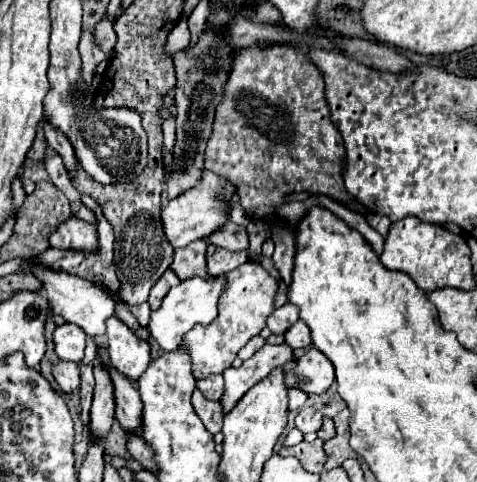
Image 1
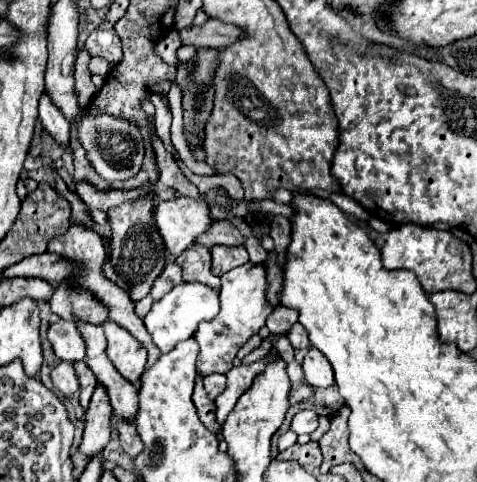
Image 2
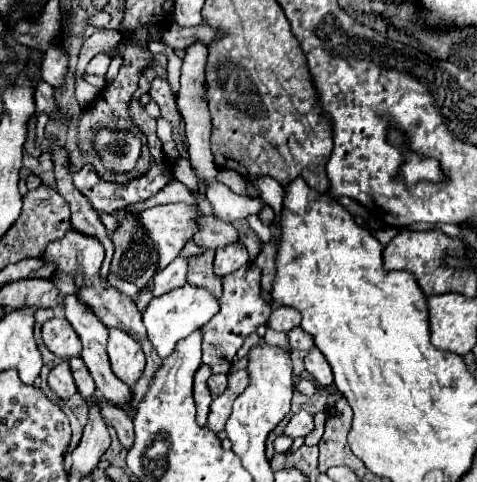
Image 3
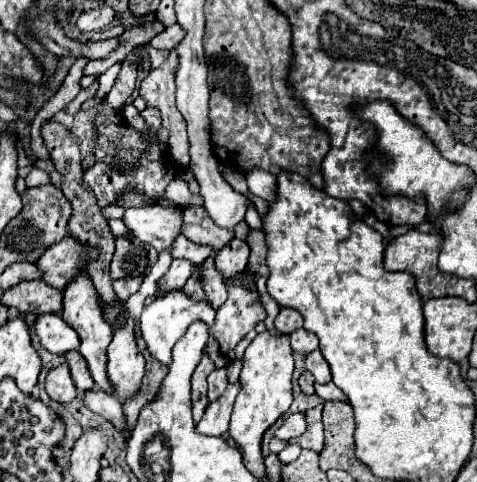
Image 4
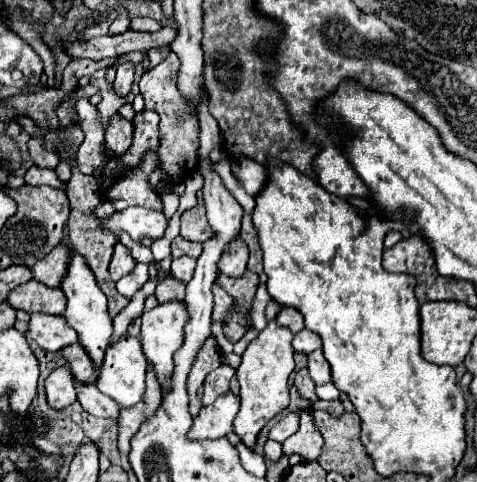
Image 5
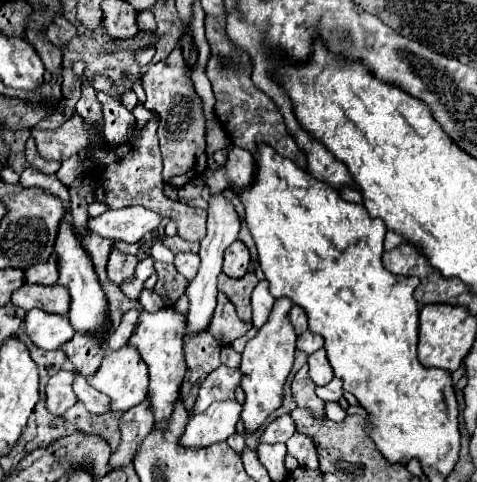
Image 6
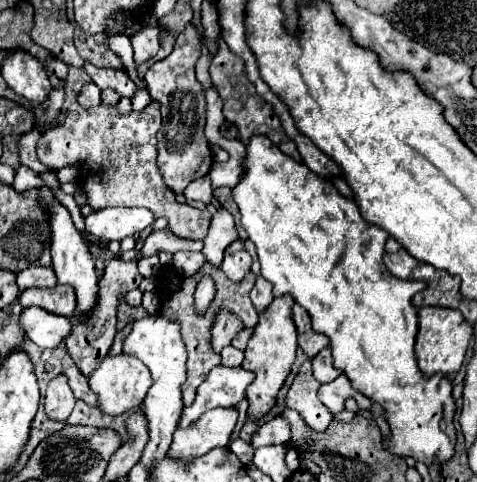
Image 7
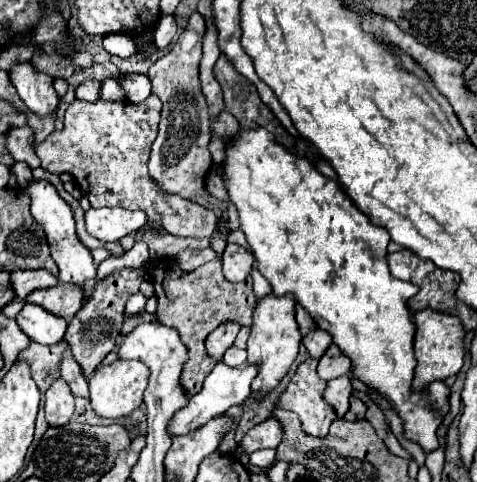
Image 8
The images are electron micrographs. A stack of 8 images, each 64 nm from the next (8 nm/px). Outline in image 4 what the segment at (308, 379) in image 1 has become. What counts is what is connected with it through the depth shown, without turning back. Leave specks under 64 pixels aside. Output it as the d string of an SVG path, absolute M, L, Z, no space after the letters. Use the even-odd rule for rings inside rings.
M314 350L314 352L310 352L310 354L306 356L306 368L308 368L308 372L316 378L316 382L320 382L320 384L326 384L326 382L332 380L328 362L324 360L324 356L322 356L320 350Z

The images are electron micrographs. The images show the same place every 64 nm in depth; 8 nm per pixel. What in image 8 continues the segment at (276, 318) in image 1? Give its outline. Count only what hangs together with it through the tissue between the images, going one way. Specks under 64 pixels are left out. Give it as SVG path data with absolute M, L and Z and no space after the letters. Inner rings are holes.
M300 304L296 306L296 322L298 322L298 328L300 328L302 334L308 334L316 326L314 320L312 320L312 316L304 308L300 308Z

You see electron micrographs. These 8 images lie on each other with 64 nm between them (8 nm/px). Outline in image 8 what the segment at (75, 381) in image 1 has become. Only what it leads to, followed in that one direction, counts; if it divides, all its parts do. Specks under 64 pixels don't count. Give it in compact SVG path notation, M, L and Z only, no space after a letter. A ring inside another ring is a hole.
M58 378L46 390L46 420L50 426L64 426L74 414L74 396L68 384Z

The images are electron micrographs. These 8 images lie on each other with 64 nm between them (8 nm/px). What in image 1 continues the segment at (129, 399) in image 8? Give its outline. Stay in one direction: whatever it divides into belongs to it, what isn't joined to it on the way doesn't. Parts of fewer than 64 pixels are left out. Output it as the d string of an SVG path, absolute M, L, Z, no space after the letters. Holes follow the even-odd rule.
M116 316L108 318L104 340L108 344L112 366L136 382L150 364L150 344L146 340L140 340Z

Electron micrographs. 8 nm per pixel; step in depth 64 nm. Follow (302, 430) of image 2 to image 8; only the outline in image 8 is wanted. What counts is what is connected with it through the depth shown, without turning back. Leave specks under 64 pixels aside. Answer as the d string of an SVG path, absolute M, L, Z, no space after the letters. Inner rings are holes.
M268 418L266 422L254 426L244 436L244 440L240 442L240 446L248 454L252 454L252 452L256 452L260 448L276 448L280 444L280 440L282 440L282 424L280 424L280 420Z

